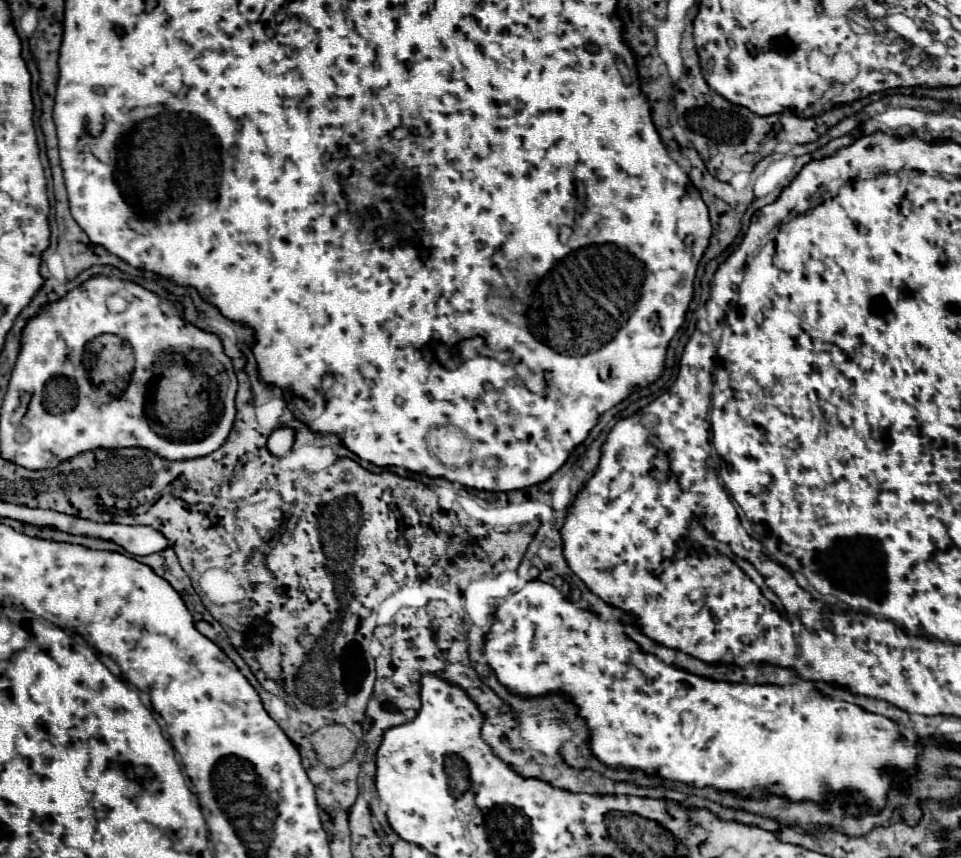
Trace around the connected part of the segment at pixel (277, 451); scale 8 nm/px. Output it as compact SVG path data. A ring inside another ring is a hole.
M285 427L275 429L271 433L271 437L267 439L267 449L275 457L285 457L291 451L291 445L293 445L293 431L285 429Z

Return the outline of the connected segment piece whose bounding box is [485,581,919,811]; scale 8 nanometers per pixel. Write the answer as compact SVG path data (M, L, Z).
M529 581L521 591L509 595L505 603L497 609L495 613L495 623L491 625L491 631L485 637L485 659L497 673L499 683L503 683L511 693L517 695L545 695L545 693L555 693L563 691L573 697L573 701L579 705L579 715L587 721L587 727L591 729L591 743L593 743L593 753L609 767L631 767L631 769L643 769L649 775L659 773L665 779L671 781L683 781L695 787L717 787L717 789L727 789L735 791L743 797L765 797L769 793L777 793L783 797L789 797L791 801L805 801L805 799L815 799L821 801L823 793L827 791L845 791L853 789L855 799L867 801L875 811L879 811L885 803L885 793L889 789L889 777L885 775L885 767L899 767L905 773L915 771L915 757L919 749L911 745L911 741L899 737L897 725L883 717L883 715L873 715L863 711L861 707L855 707L845 701L835 701L829 697L821 697L817 689L795 689L795 687L777 687L777 685L745 685L745 683L715 683L705 677L691 675L687 671L681 671L677 667L671 667L667 663L661 663L653 655L643 655L639 651L639 645L631 641L627 635L611 631L607 623L599 621L597 615L579 609L571 605L553 585L541 583L541 581Z

